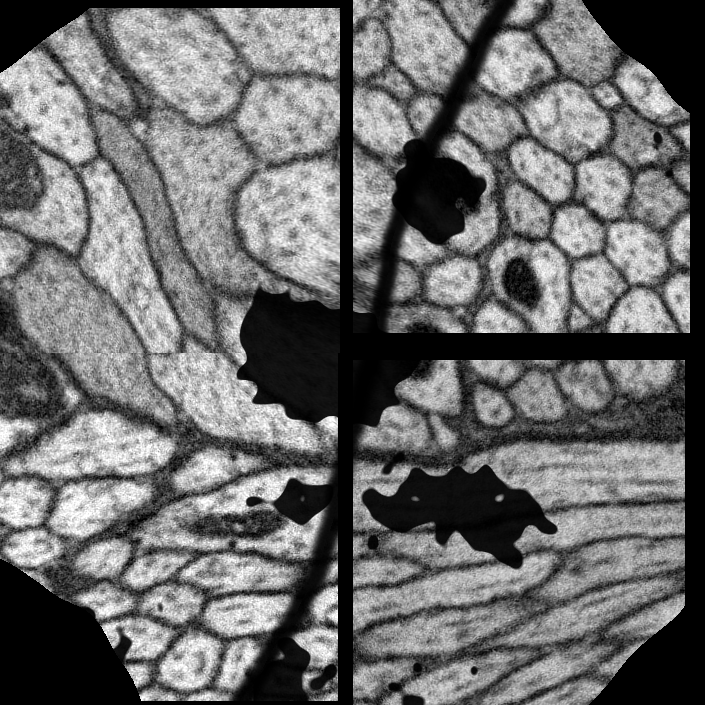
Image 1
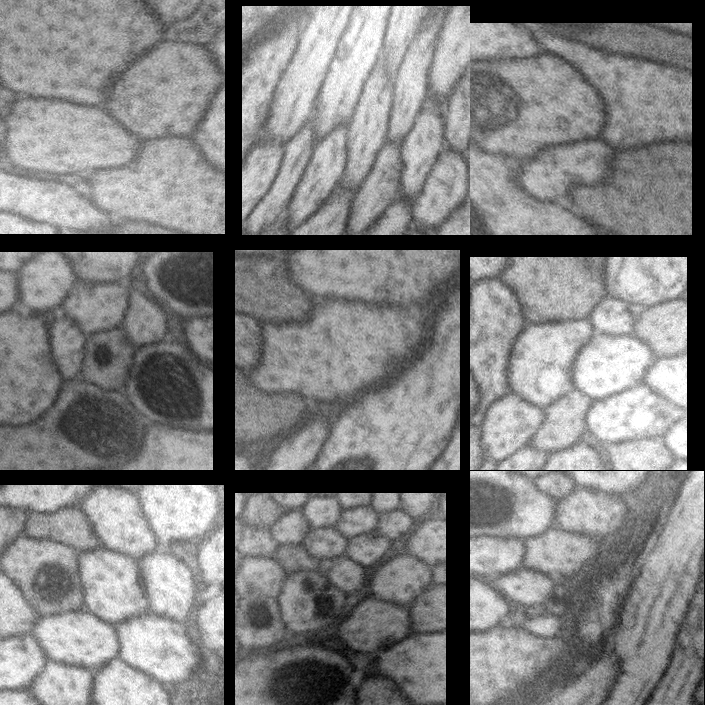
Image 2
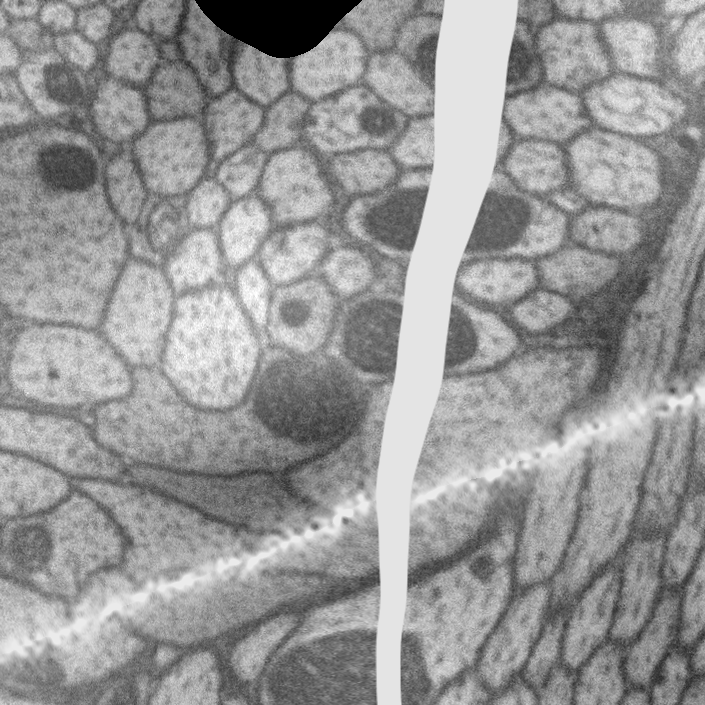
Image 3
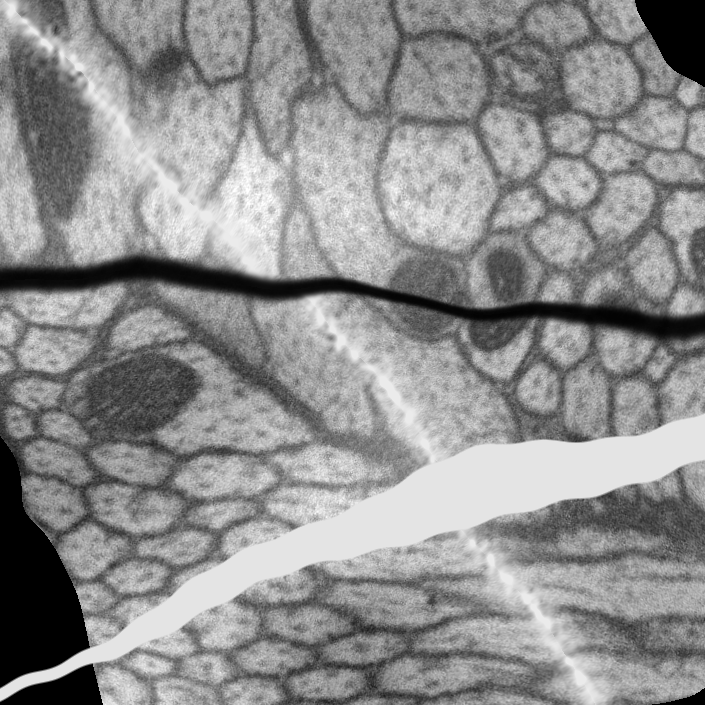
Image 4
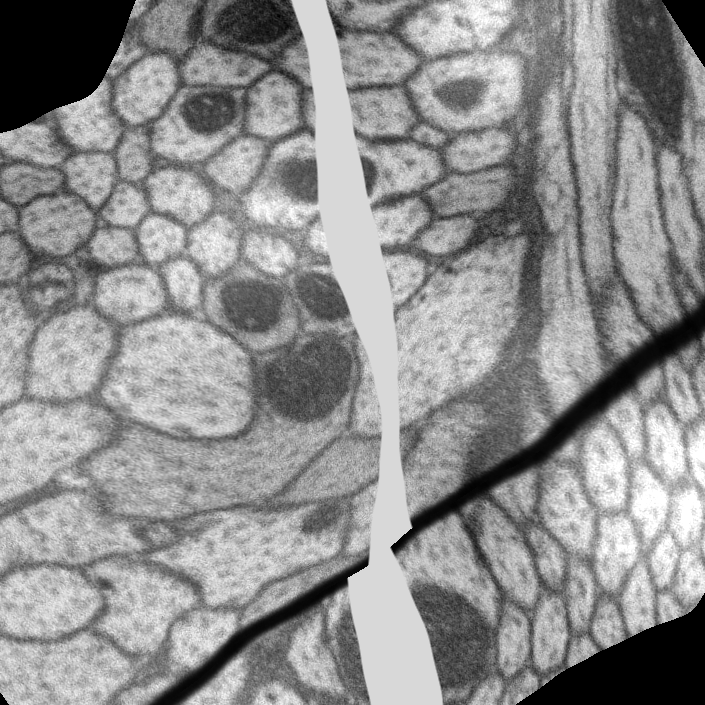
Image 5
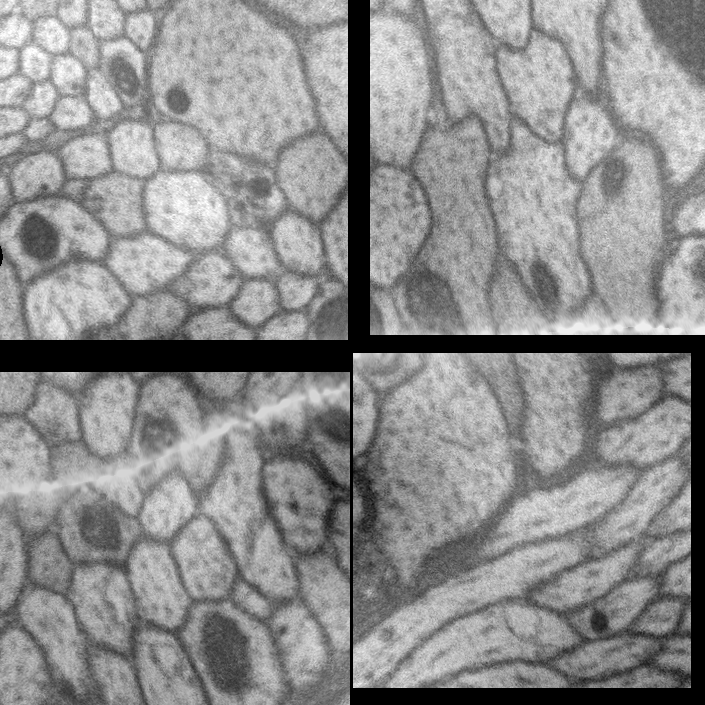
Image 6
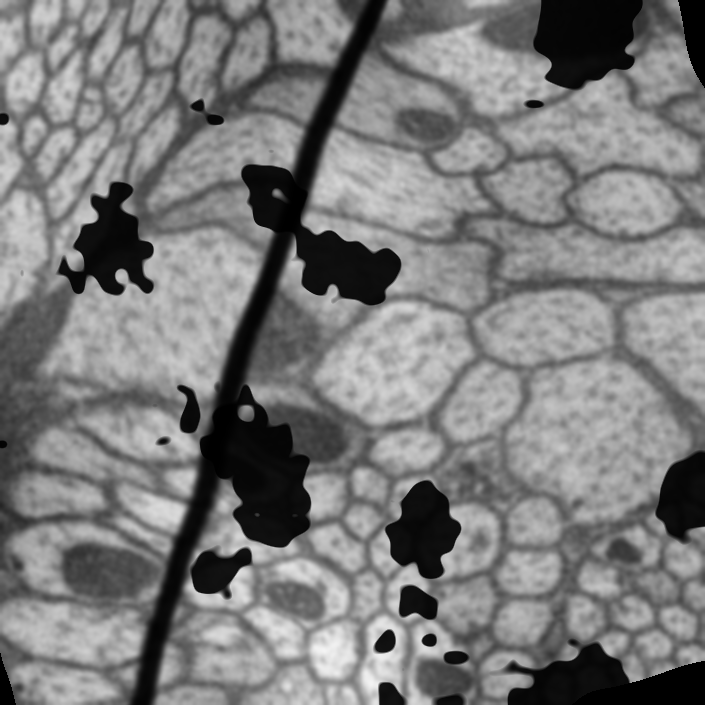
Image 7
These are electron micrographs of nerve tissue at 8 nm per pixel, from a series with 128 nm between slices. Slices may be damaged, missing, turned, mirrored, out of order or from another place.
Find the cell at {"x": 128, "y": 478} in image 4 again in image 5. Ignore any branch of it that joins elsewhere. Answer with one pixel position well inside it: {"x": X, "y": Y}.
{"x": 514, "y": 636}

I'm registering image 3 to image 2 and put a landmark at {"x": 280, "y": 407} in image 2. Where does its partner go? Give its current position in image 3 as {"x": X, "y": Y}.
{"x": 267, "y": 582}

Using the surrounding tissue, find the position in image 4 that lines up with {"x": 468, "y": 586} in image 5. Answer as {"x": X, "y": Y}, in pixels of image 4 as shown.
{"x": 167, "y": 424}

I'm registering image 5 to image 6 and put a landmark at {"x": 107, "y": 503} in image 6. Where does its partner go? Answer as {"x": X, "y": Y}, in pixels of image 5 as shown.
{"x": 241, "y": 45}

